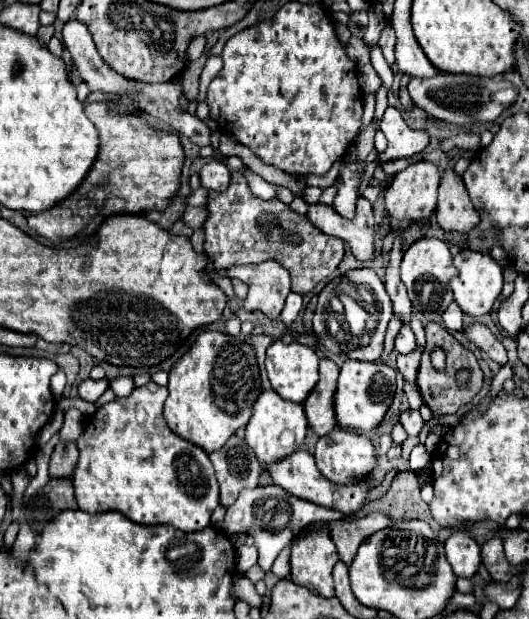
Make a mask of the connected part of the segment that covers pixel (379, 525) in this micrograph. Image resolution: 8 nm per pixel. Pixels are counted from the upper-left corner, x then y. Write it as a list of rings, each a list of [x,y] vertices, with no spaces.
[[[374,511],[368,517],[362,517],[356,521],[330,521],[330,523],[326,523],[328,533],[330,533],[332,541],[336,543],[338,553],[346,565],[350,565],[354,561],[354,555],[366,537],[370,537],[372,533],[386,529],[390,525],[392,525],[392,521],[382,511]]]

